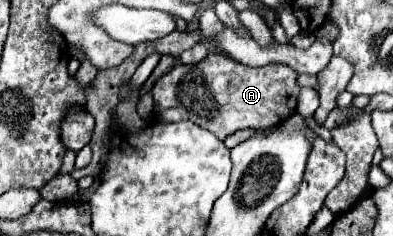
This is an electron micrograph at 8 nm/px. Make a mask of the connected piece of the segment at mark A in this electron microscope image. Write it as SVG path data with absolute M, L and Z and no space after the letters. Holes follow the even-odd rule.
M211 44L207 60L189 66L177 64L171 72L161 76L153 84L153 98L159 120L191 120L223 140L243 128L267 130L285 122L297 108L299 90L301 86L293 68L283 64L261 68L243 66L223 56L223 52ZM213 100L217 106L213 106Z

